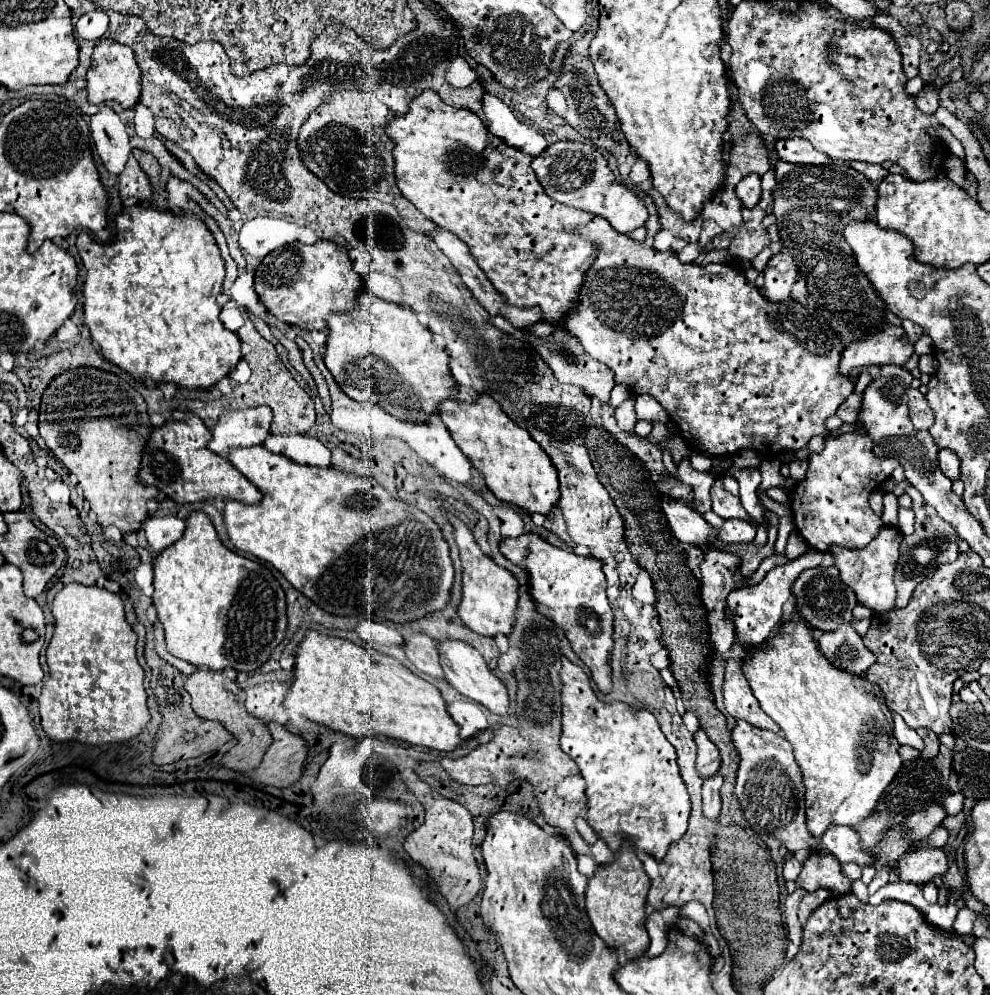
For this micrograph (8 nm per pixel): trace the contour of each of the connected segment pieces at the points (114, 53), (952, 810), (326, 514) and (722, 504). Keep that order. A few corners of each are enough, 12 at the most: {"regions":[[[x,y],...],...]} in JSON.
{"regions":[[[99,39],[87,71],[89,103],[141,97],[133,51]],[[953,793],[945,799],[947,815],[963,809],[965,795]],[[265,447],[229,461],[239,551],[327,613],[411,623],[455,569],[375,479]],[[715,481],[713,511],[723,519],[741,519],[755,525],[739,497]]]}

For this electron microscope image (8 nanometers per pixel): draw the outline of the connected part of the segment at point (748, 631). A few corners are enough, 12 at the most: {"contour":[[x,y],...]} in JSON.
{"contour":[[811,549],[771,569],[756,586],[733,591],[727,613],[735,643],[763,643],[801,571],[819,567]]}

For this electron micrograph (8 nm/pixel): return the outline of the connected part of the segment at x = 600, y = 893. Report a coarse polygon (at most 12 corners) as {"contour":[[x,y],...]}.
{"contour":[[631,845],[587,883],[609,949],[645,955],[649,877]]}

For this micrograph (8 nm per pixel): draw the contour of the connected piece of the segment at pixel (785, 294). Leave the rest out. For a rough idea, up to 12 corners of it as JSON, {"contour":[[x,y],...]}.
{"contour":[[789,253],[769,259],[765,297],[773,303],[791,297],[797,277]]}

